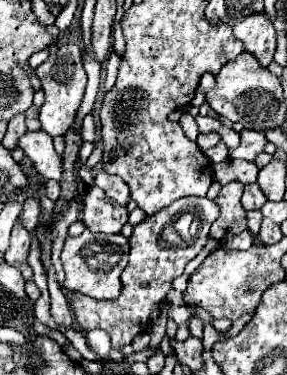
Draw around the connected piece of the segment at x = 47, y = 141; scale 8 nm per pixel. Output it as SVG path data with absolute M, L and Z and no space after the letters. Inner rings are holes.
M28 131L20 137L18 147L26 153L26 157L34 163L34 169L44 179L56 179L62 177L62 159L56 155L52 137L42 131Z

